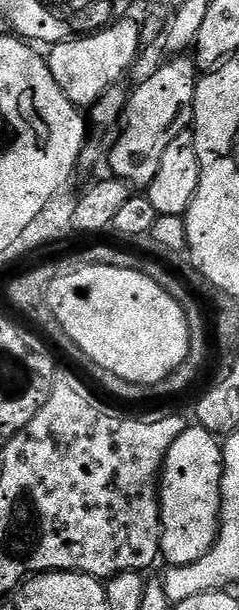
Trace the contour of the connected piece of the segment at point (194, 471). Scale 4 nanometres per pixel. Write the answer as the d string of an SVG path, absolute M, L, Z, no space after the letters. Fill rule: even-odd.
M188 427L166 456L160 478L162 552L166 565L191 565L204 559L218 542L222 524L222 445L201 427Z

